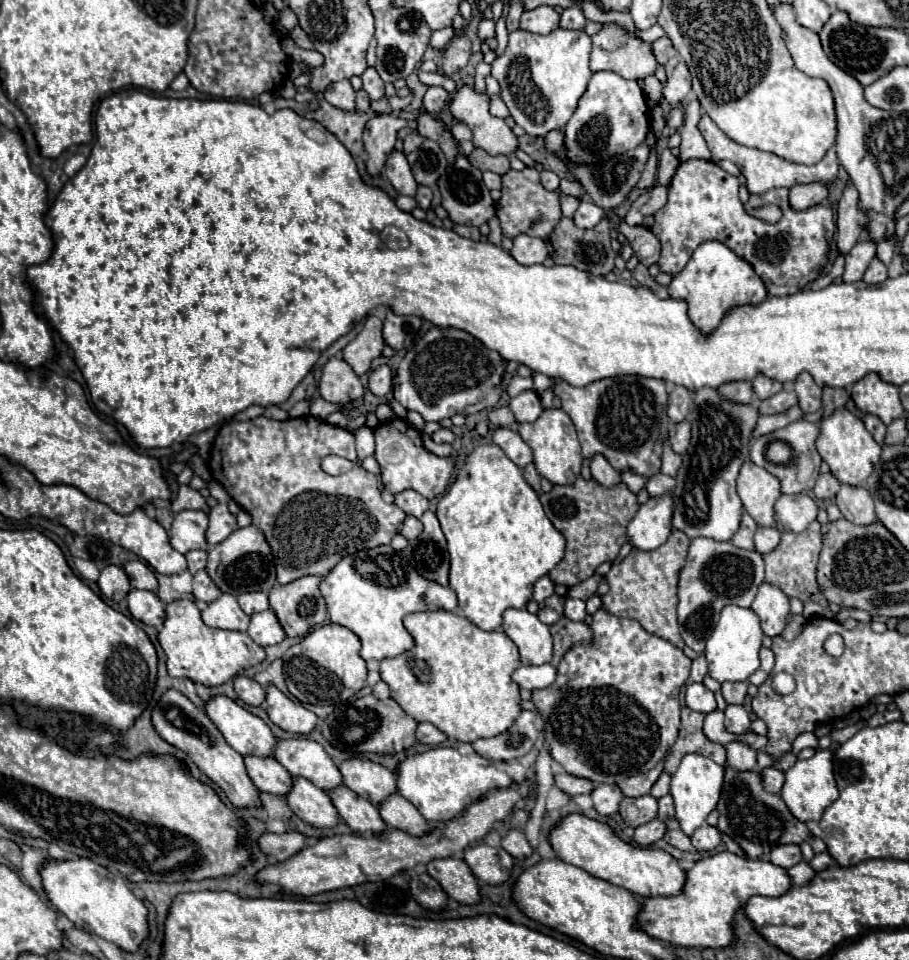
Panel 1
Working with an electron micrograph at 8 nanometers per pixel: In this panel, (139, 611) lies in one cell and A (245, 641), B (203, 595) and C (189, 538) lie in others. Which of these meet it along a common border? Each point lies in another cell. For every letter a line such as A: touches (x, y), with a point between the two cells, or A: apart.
A: touches (165, 617)
B: apart
C: apart

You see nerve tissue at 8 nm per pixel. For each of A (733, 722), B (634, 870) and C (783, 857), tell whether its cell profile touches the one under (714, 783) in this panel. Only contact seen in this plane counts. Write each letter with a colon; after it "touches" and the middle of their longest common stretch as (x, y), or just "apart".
A: apart
B: apart
C: apart

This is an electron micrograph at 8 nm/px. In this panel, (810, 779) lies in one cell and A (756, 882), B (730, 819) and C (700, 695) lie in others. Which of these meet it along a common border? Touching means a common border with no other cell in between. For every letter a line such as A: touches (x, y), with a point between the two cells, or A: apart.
A: apart
B: touches (790, 811)
C: apart

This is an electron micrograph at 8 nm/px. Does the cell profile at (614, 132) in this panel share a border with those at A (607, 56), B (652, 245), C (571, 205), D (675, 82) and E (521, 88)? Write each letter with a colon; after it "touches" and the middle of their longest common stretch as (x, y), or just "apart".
A: touches (616, 73)
B: apart
C: apart
D: apart
E: touches (578, 102)

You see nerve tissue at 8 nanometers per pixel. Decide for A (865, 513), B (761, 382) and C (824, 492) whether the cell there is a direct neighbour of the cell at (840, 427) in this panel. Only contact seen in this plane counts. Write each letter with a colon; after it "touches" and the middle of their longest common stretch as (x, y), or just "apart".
A: touches (852, 485)
B: apart
C: touches (836, 478)

